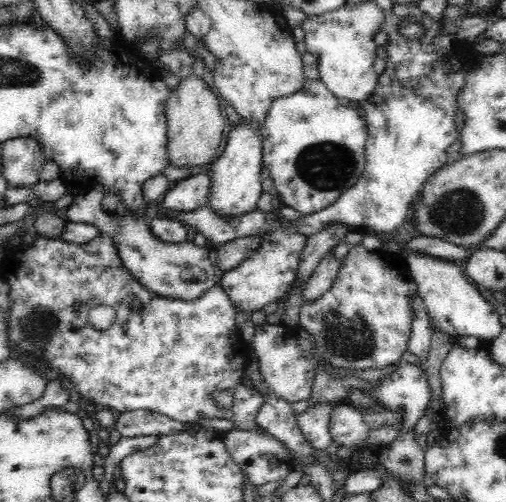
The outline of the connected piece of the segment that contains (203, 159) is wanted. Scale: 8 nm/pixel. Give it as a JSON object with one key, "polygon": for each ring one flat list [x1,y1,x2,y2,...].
{"polygon":[[192,75,183,79,172,90,171,98,164,111,166,117,167,164,177,168,203,166,215,161,215,152,225,132,221,106,205,82]]}

